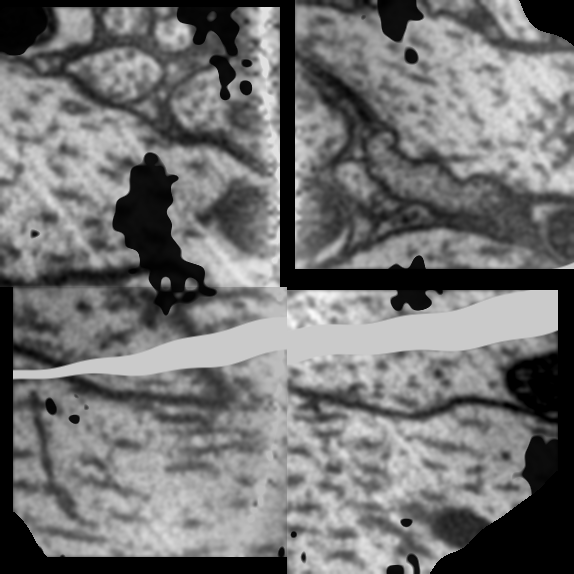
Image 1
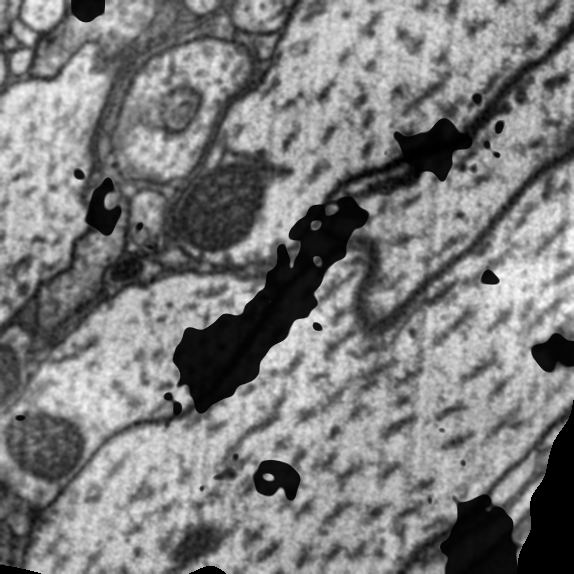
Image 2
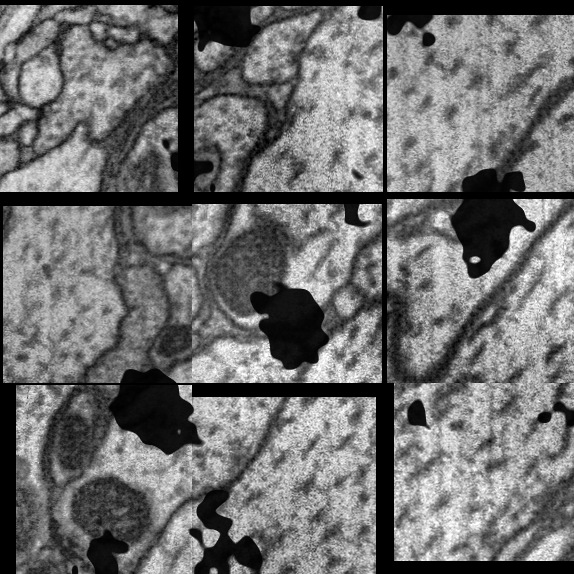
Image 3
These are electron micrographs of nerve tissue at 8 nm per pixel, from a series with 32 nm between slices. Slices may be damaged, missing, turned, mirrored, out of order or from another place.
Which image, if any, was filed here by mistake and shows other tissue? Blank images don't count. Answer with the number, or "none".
none

